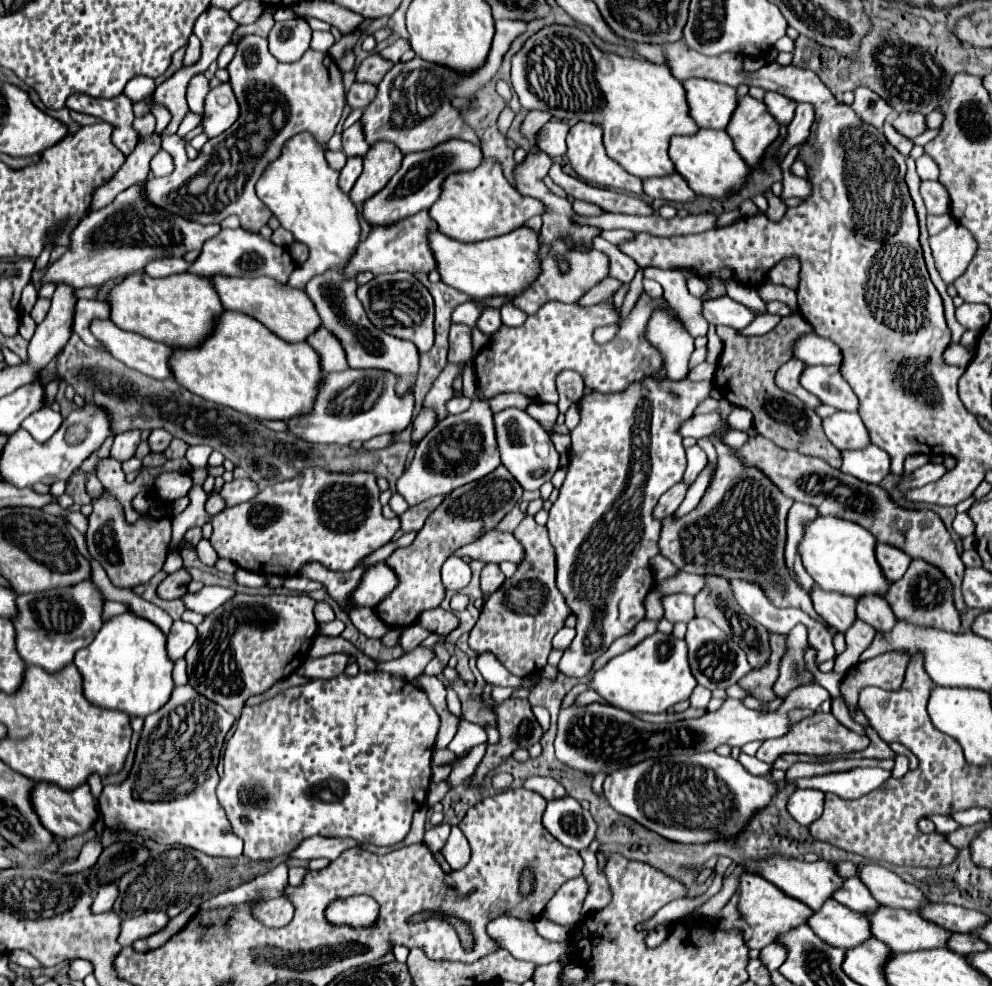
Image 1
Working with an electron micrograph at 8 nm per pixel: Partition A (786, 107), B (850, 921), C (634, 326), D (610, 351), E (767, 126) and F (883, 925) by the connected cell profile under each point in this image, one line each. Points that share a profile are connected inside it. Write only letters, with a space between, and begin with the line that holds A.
A
B
C D
E
F

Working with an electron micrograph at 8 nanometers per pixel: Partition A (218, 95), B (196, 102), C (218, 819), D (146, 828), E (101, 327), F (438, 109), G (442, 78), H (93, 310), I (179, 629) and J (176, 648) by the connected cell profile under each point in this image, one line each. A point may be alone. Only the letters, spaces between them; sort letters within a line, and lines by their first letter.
A
B
C D
E
F G
H
I J

